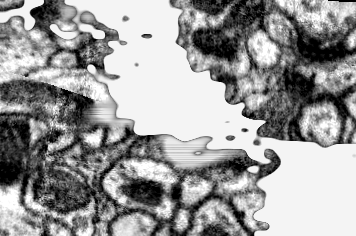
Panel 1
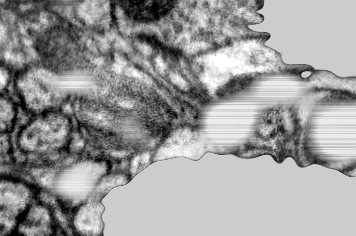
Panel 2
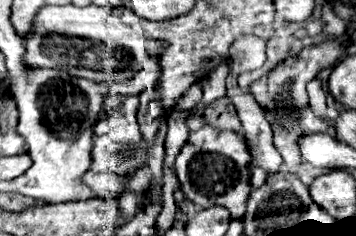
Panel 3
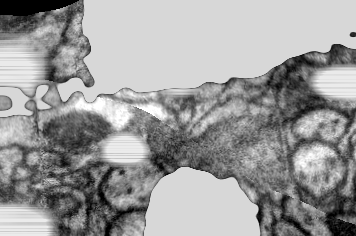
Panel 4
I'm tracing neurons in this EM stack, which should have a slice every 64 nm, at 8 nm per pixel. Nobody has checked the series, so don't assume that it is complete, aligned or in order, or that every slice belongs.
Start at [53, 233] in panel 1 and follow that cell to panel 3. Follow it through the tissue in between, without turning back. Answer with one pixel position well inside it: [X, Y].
[108, 187]

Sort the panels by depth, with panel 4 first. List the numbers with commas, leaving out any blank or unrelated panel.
4, 2, 1, 3

